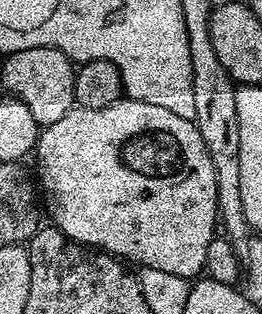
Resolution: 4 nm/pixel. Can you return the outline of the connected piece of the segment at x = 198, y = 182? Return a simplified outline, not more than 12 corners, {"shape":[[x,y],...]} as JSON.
{"shape":[[72,107],[33,150],[70,241],[195,279],[220,220],[192,118]]}

